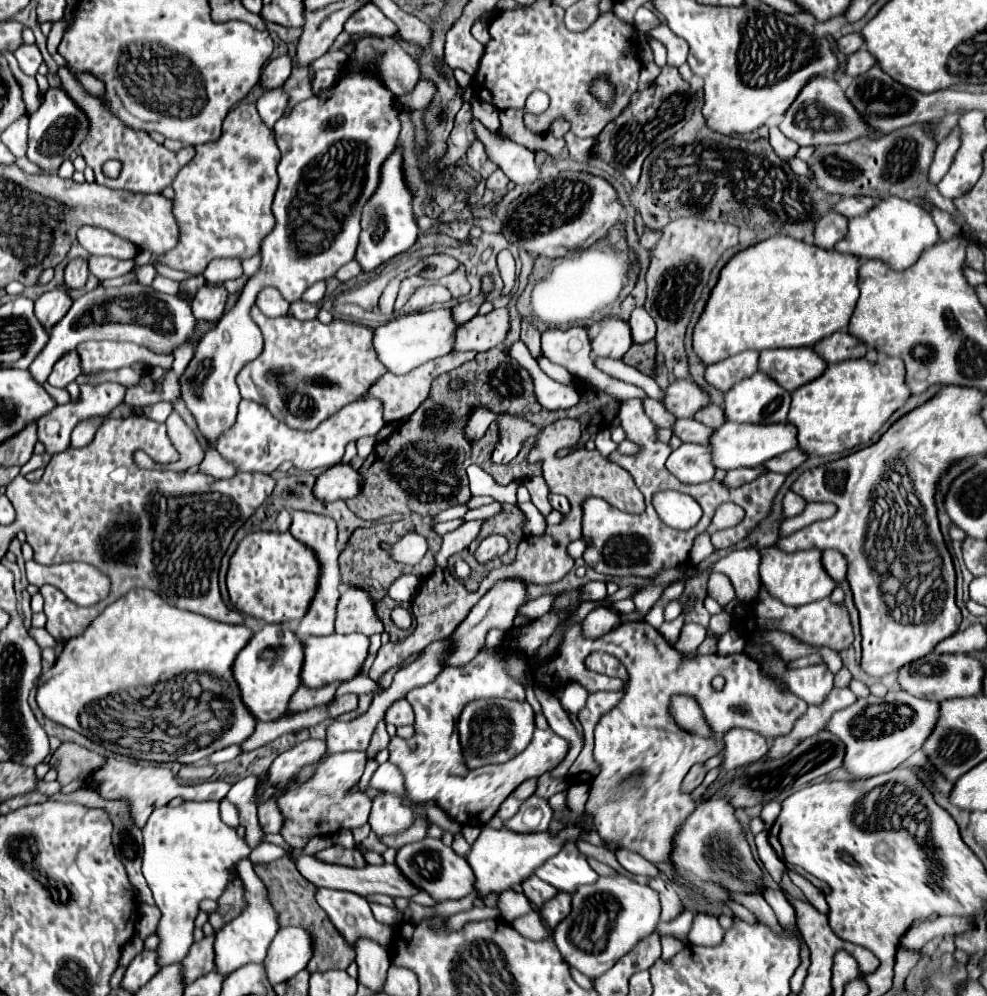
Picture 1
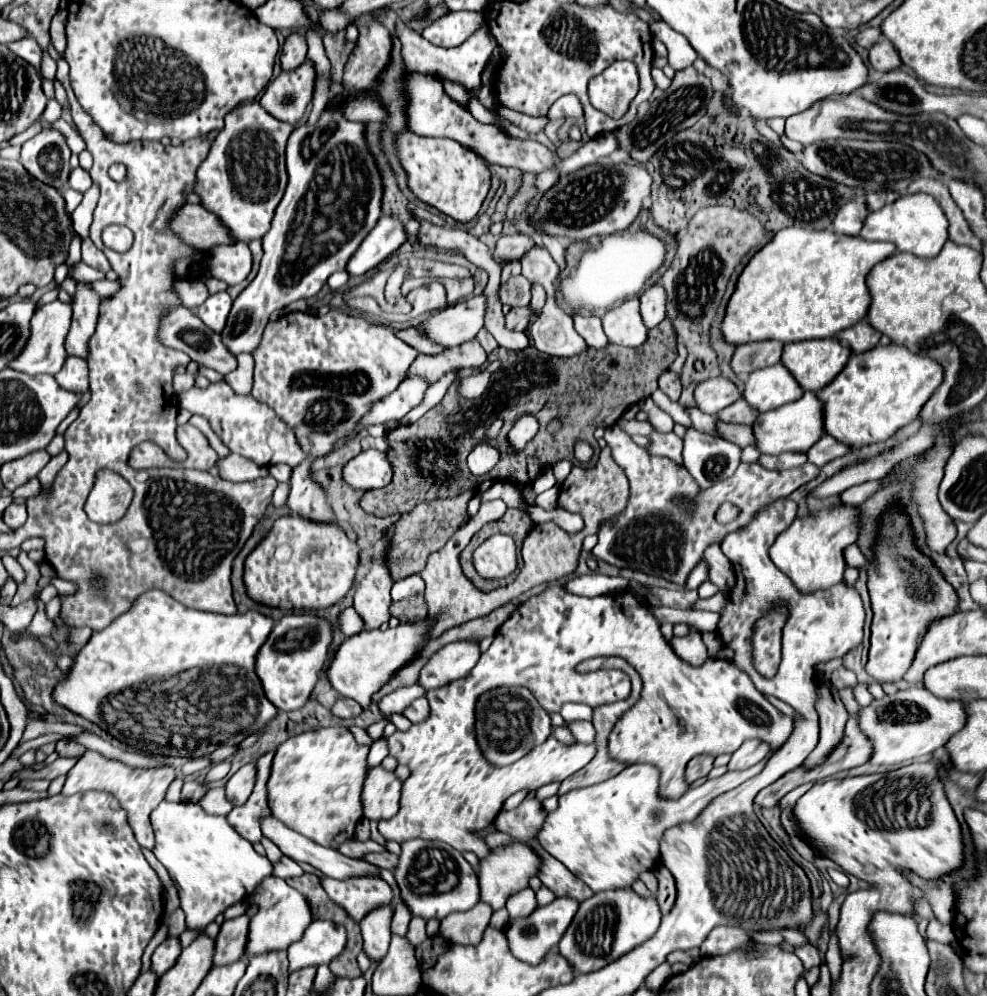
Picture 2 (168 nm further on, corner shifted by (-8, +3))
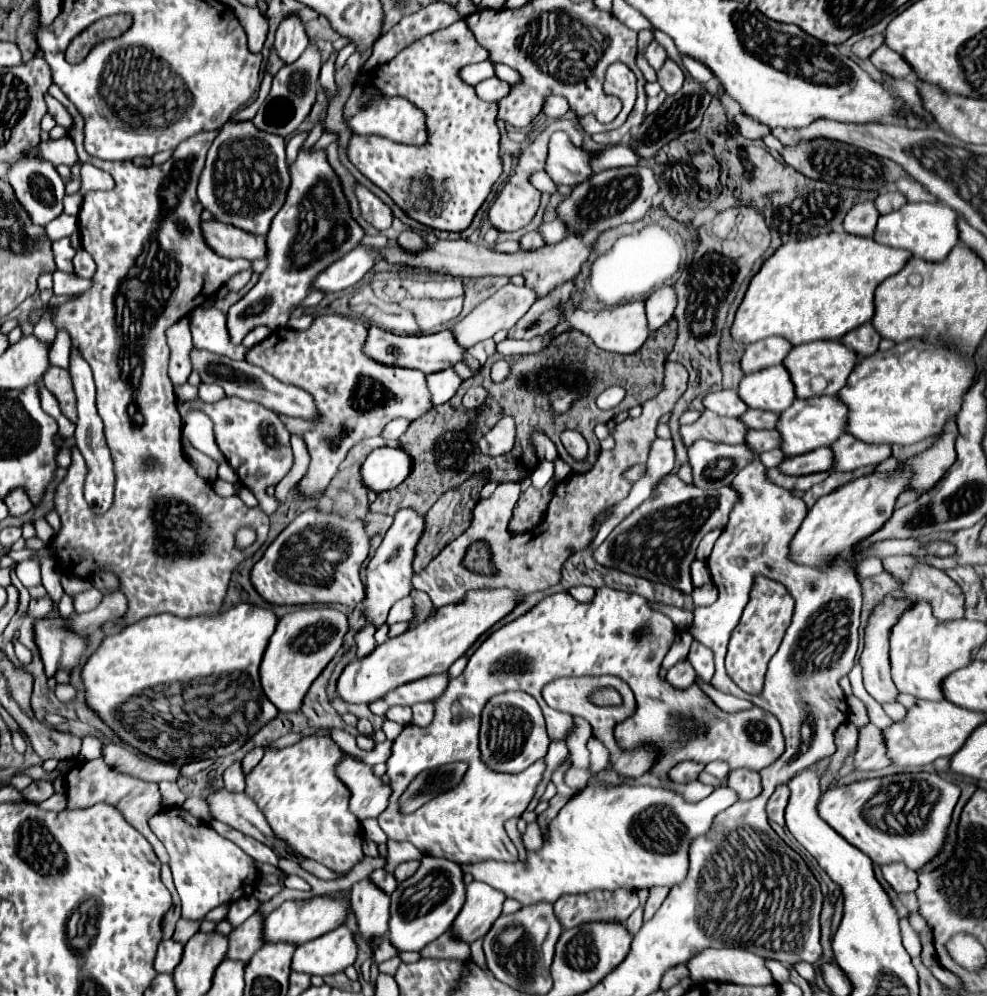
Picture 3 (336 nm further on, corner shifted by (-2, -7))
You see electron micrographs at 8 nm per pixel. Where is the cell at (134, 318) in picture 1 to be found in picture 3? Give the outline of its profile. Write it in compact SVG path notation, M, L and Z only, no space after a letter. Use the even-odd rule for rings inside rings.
M194 347L190 351L190 363L192 363L192 369L198 371L202 383L220 385L220 387L224 387L226 395L236 395L240 399L260 403L260 405L264 405L268 409L274 409L278 413L292 415L292 417L304 417L304 419L316 417L314 401L306 391L302 391L302 389L298 389L294 385L280 383L272 375L266 375L262 369L258 369L258 367L246 363L246 361L234 361L234 359L228 359L226 355L218 355L218 353L202 351L202 349Z

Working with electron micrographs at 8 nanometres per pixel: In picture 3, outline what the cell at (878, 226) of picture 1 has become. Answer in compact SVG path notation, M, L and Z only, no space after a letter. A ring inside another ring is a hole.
M906 203L900 211L892 211L878 219L872 239L880 245L910 251L924 261L942 261L958 243L956 211L940 203Z

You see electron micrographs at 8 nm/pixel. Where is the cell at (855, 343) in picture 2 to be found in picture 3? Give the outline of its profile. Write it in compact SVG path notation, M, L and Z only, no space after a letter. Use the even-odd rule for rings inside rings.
M864 323L862 327L856 327L854 331L846 333L840 343L846 345L848 349L852 349L854 353L858 353L858 357L870 357L878 351L878 343L880 343L880 335L878 331L872 327L872 323Z

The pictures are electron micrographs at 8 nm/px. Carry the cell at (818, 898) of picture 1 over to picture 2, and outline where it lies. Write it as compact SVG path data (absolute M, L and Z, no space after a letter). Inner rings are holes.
M832 931L832 935L830 935L830 943L828 943L828 951L826 951L826 965L828 965L830 975L832 975L834 979L838 979L842 965L842 959L840 955L838 955L840 949L838 949L836 945L838 945L838 939L836 939L836 933Z

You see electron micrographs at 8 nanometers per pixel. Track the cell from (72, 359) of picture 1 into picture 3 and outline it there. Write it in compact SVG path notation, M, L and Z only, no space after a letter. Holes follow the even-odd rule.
M50 367L50 371L46 371L46 377L42 377L42 383L58 399L62 413L70 421L76 421L76 395L70 383L70 373L62 367Z

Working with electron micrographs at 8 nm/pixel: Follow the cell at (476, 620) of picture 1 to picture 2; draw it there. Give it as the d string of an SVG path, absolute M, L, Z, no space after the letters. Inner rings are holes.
M474 641L450 643L450 645L442 647L440 651L436 651L426 661L416 683L422 685L426 691L444 687L456 679L466 677L472 671L472 667L476 665L478 657L480 657L478 643L474 643Z

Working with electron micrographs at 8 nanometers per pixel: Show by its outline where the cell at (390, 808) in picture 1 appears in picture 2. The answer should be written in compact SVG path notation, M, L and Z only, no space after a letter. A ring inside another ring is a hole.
M382 765L368 767L362 789L364 817L372 821L394 817L400 807L400 789L402 781L394 773L386 771Z

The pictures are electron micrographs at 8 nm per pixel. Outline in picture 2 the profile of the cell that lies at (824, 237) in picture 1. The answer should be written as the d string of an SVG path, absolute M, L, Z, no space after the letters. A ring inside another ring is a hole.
M862 197L850 201L848 205L844 205L844 209L840 209L840 213L834 219L834 231L842 233L842 235L858 235L864 219L868 217L868 205Z

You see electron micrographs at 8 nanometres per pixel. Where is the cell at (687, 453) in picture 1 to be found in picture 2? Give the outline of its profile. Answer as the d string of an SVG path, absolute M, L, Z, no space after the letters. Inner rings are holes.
M688 429L684 437L684 467L704 489L716 481L732 477L740 465L742 449L730 441L704 435L696 429Z

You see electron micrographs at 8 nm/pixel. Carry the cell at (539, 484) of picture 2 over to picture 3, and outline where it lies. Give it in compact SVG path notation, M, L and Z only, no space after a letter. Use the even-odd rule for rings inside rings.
M540 461L540 465L532 473L532 487L534 489L544 489L544 485L552 479L552 475L554 475L552 463L550 461Z

